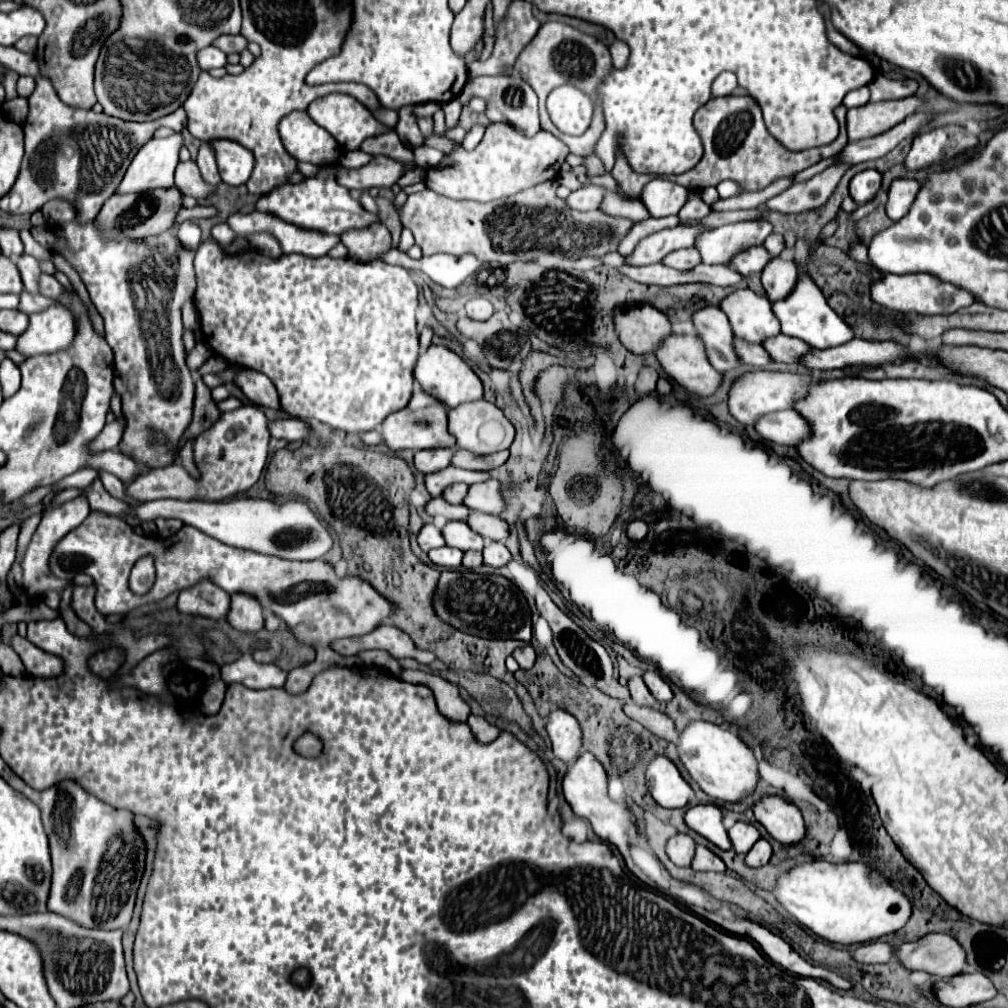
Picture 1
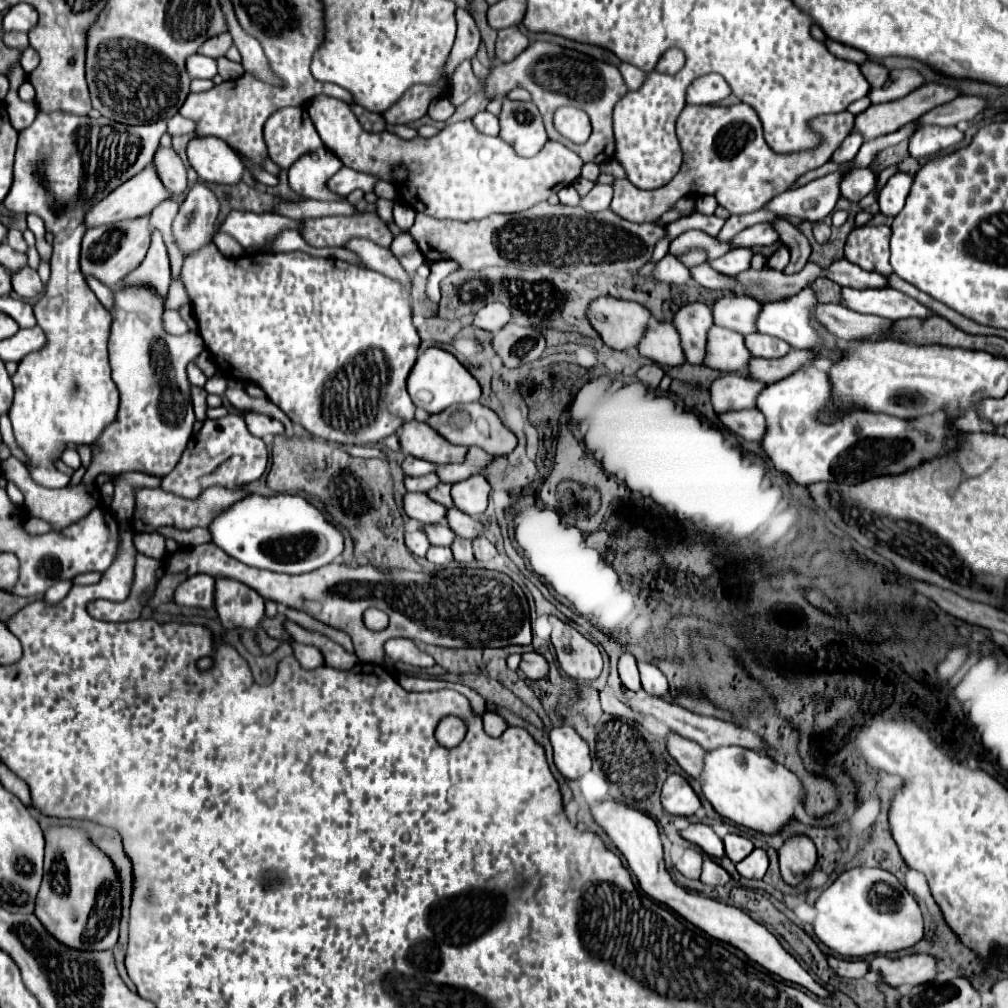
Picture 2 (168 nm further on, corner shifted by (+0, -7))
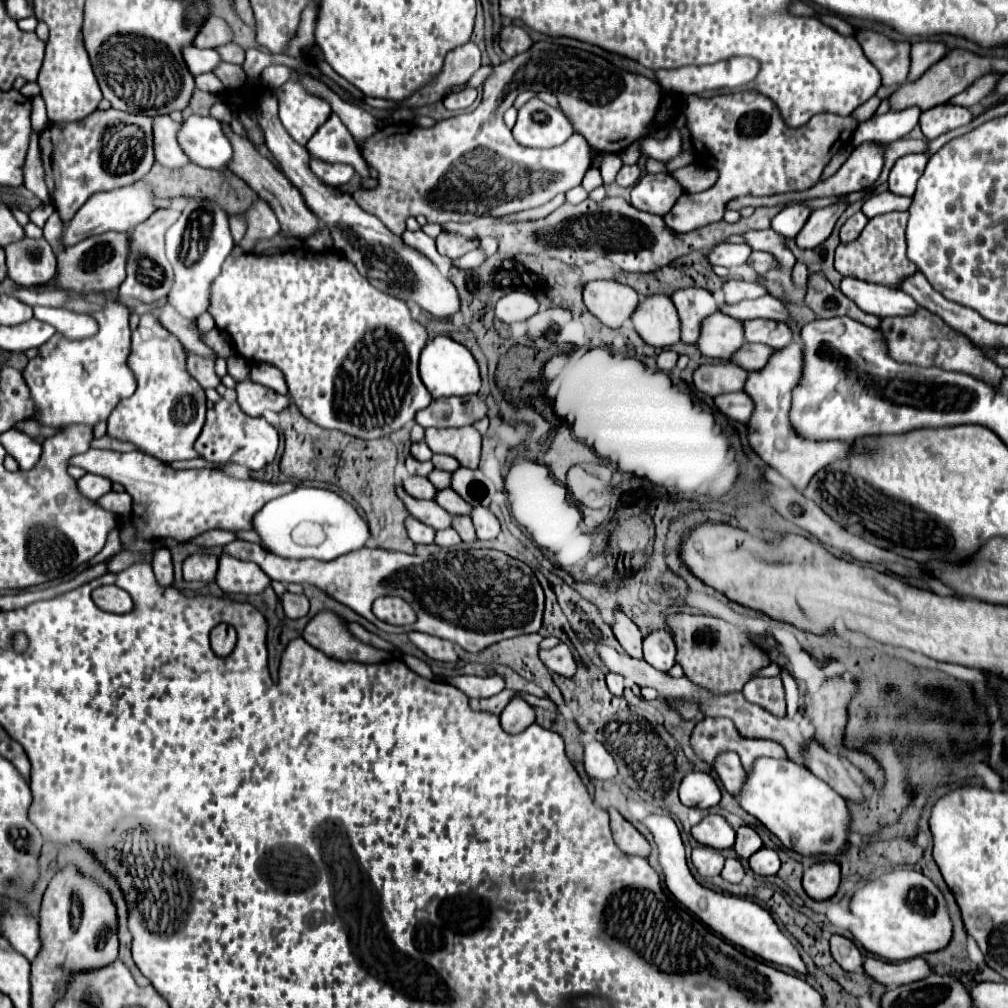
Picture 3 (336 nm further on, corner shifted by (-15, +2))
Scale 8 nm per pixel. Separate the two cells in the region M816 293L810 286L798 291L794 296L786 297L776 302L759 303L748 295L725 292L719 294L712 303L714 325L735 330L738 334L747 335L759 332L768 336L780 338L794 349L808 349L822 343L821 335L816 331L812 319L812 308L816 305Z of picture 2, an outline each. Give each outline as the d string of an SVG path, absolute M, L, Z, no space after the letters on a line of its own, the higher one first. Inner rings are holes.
M810 286L798 291L794 296L786 297L776 302L762 303L762 308L757 315L756 332L780 338L794 349L808 349L822 343L821 335L816 331L815 322L812 319L812 308L816 305L816 293Z
M725 292L719 294L711 305L714 325L735 330L738 334L756 333L757 315L762 303L748 295Z

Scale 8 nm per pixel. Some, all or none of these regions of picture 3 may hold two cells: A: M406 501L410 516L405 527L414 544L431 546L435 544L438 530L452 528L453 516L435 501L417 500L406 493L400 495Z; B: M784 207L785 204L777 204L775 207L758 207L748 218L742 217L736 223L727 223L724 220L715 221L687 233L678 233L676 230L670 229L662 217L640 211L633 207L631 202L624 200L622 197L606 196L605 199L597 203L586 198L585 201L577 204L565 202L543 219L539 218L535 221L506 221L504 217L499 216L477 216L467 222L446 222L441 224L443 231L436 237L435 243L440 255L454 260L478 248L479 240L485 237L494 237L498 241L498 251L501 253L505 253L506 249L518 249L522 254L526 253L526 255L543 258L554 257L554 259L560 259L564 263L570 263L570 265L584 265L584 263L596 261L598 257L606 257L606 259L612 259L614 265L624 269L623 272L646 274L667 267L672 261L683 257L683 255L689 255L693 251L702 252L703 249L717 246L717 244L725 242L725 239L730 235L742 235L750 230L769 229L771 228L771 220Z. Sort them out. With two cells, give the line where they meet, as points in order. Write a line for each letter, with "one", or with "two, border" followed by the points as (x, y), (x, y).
A: two, border (410, 516), (415, 516), (436, 531)
B: two, border (443, 231), (456, 232), (462, 236), (478, 240)

